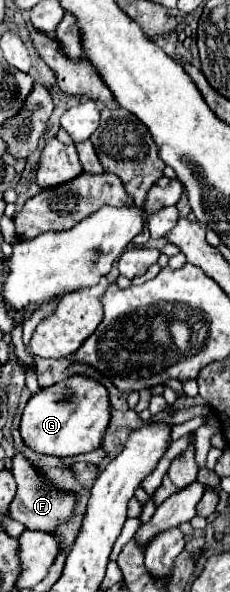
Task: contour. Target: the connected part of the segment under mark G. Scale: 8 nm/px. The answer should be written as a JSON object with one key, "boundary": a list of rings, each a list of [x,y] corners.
{"boundary":[[[73,374],[49,388],[33,394],[23,410],[21,436],[37,452],[53,456],[79,456],[101,446],[111,422],[111,402],[107,388],[91,376]]]}

